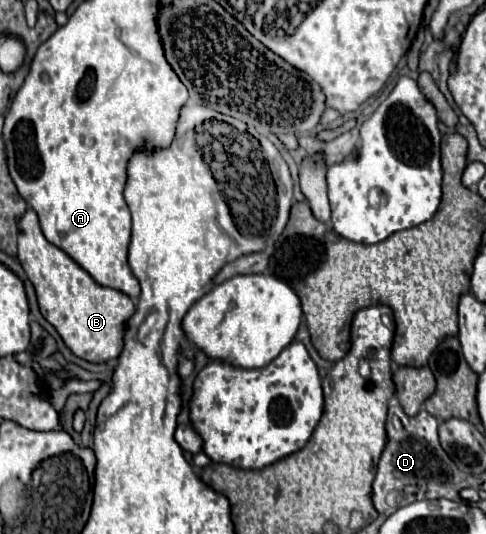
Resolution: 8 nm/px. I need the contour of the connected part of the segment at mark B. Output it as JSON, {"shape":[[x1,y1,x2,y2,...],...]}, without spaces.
{"shape":[[28,208,18,222,18,260,36,288,42,316,56,328,72,354,94,364,104,364,120,356,124,326,134,314,132,300,124,292,96,284,66,252,50,244,32,208]]}

